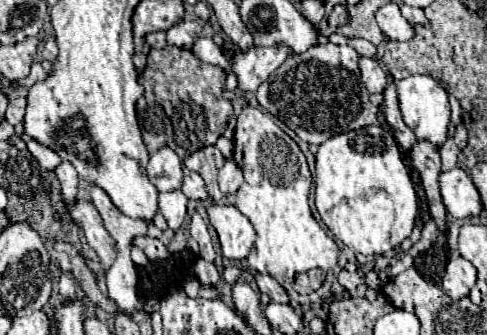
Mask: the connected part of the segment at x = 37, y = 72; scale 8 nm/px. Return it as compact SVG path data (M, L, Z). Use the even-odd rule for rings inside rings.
M35 62L33 66L31 66L31 74L25 78L25 80L21 80L21 82L17 82L19 86L33 86L35 82L43 82L47 78L47 72L43 70L43 66L39 64L39 62Z

